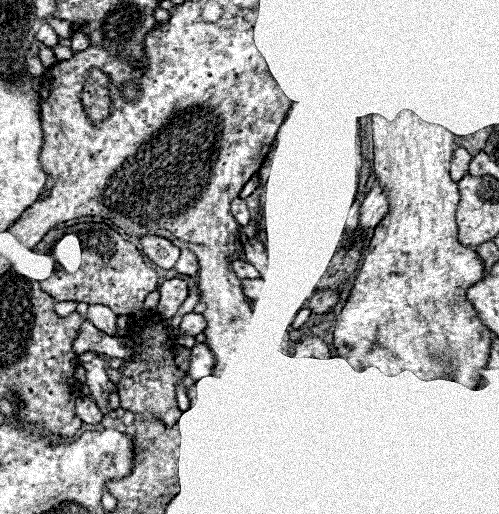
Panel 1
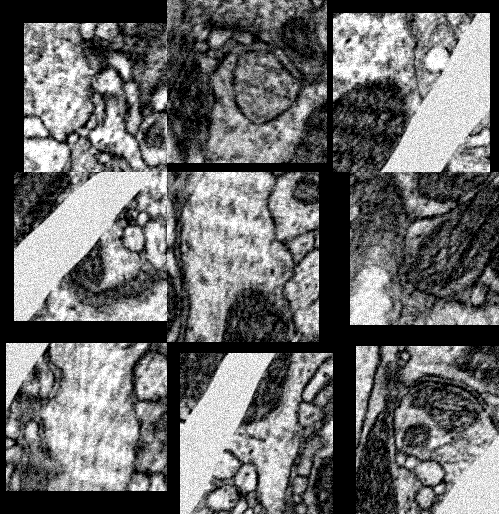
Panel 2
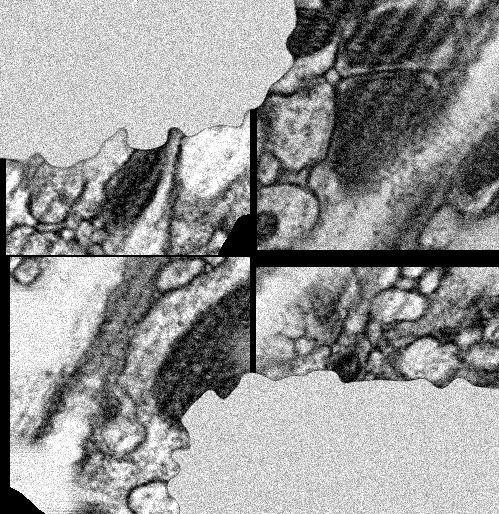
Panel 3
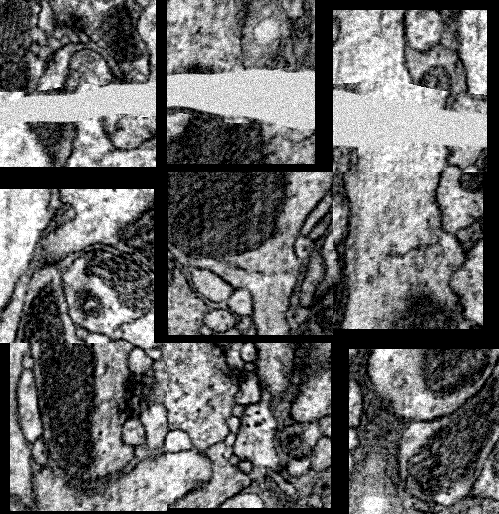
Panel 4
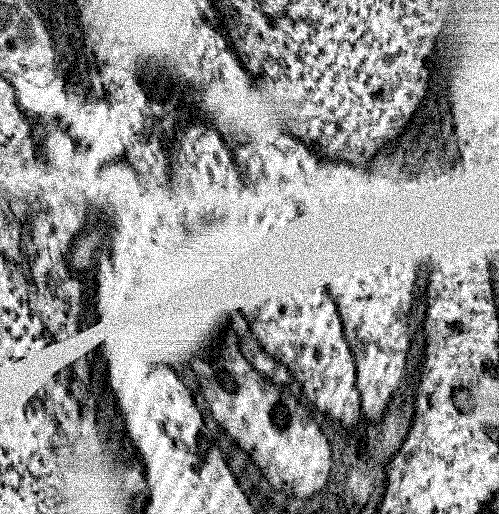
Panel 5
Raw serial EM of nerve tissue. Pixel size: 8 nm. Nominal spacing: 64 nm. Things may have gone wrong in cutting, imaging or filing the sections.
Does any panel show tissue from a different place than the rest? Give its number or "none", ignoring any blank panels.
5

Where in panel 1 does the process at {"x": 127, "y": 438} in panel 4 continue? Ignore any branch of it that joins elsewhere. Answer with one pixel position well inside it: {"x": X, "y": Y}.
{"x": 87, "y": 410}

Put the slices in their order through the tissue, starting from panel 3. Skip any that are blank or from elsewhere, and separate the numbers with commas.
3, 2, 4, 1

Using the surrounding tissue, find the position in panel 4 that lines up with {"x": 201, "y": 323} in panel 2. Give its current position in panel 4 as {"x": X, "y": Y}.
{"x": 363, "y": 314}

